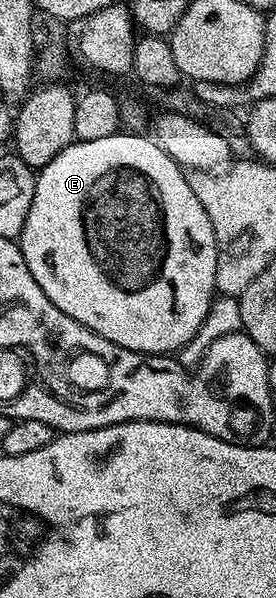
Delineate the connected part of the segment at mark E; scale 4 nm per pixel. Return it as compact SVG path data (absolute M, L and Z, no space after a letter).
M121 131L106 139L93 141L73 140L44 169L36 173L34 199L30 203L30 211L26 215L26 223L22 227L18 244L26 259L26 267L30 267L30 275L34 275L34 283L46 291L46 299L58 307L70 319L82 323L90 331L102 335L102 339L110 339L118 347L126 347L135 353L151 353L153 355L172 355L184 348L194 339L194 335L208 318L216 291L216 236L210 223L210 215L206 215L206 207L198 203L198 195L190 191L185 170L162 147L156 144L151 136L140 137L136 131Z

